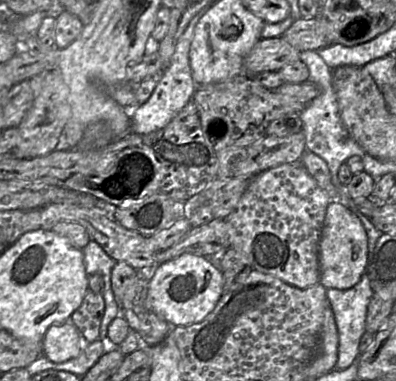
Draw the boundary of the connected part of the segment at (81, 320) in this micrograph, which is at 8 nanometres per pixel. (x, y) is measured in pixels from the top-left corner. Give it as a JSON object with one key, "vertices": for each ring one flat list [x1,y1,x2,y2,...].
{"vertices":[[88,289,81,305,70,316,71,322,76,325,88,343,99,339,104,310,103,294]]}

